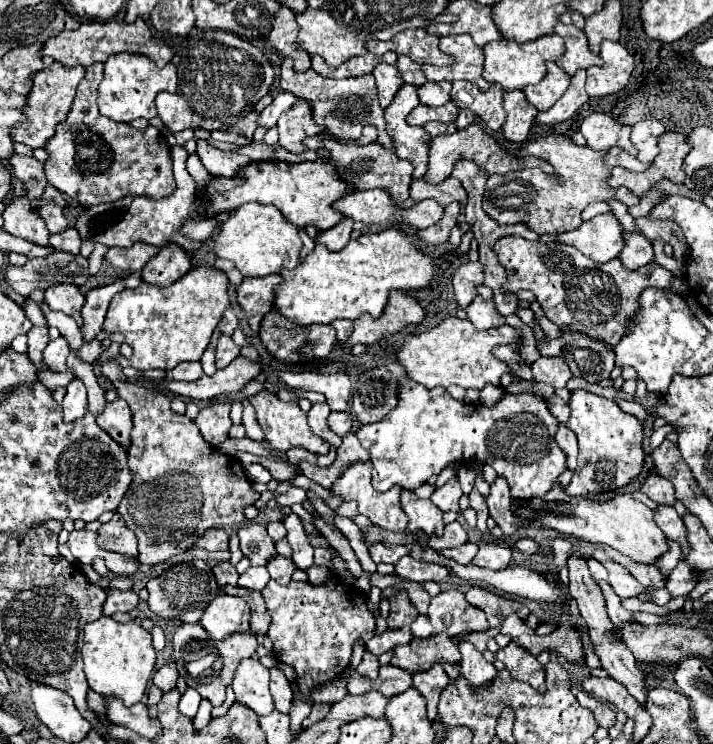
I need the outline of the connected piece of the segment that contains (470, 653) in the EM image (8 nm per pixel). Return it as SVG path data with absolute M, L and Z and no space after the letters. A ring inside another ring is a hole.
M462 642L458 646L460 654L462 654L462 660L458 664L450 664L450 662L442 662L446 674L450 678L456 678L456 676L466 676L470 680L472 686L480 686L484 682L490 682L494 676L496 676L496 668L494 664L486 662L486 658L482 656L480 650L476 650L476 646L472 642Z

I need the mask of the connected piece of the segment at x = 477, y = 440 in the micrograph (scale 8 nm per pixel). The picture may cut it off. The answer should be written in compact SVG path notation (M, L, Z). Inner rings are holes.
M402 378L400 384L402 390L398 406L380 422L362 424L356 432L360 444L372 456L372 484L376 490L386 492L396 484L414 490L420 484L424 484L432 474L440 474L440 470L450 462L470 462L476 458L490 464L496 470L496 474L506 476L512 498L532 498L544 496L544 492L548 492L556 478L566 470L566 454L554 440L558 420L550 414L544 398L536 394L504 394L496 406L486 408L478 404L458 402L444 388L428 390L426 386L412 382L408 378Z

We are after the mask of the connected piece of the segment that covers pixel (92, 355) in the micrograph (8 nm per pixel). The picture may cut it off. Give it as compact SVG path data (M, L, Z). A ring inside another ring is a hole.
M92 340L92 342L84 342L84 344L82 344L82 348L78 350L78 358L80 358L82 362L94 364L100 352L102 352L102 346L100 346L100 342L98 342L98 340Z

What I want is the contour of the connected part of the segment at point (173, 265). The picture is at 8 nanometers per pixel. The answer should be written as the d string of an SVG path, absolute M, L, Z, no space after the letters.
M168 244L154 256L154 260L150 260L144 266L142 278L144 282L166 286L166 284L180 280L190 270L192 270L190 252L186 252L178 244Z

